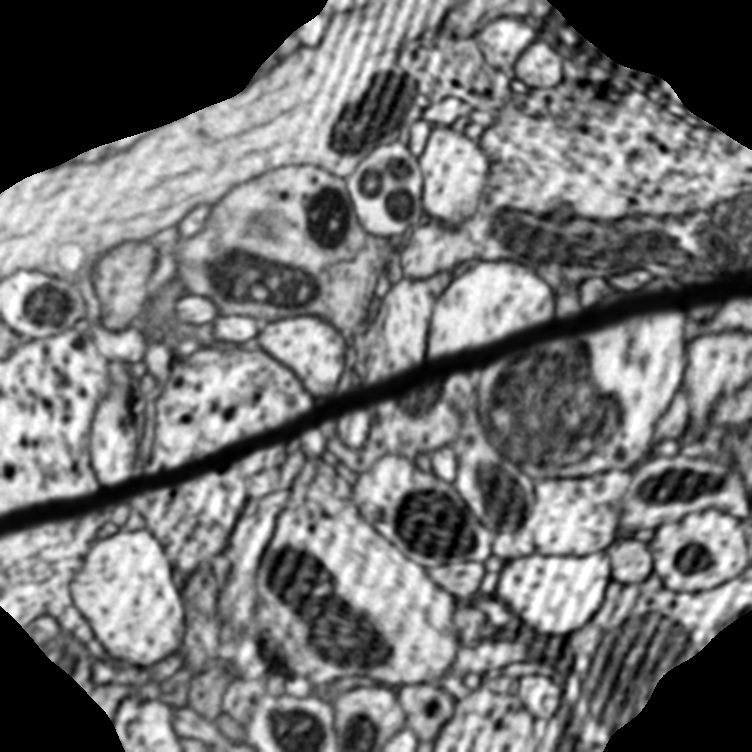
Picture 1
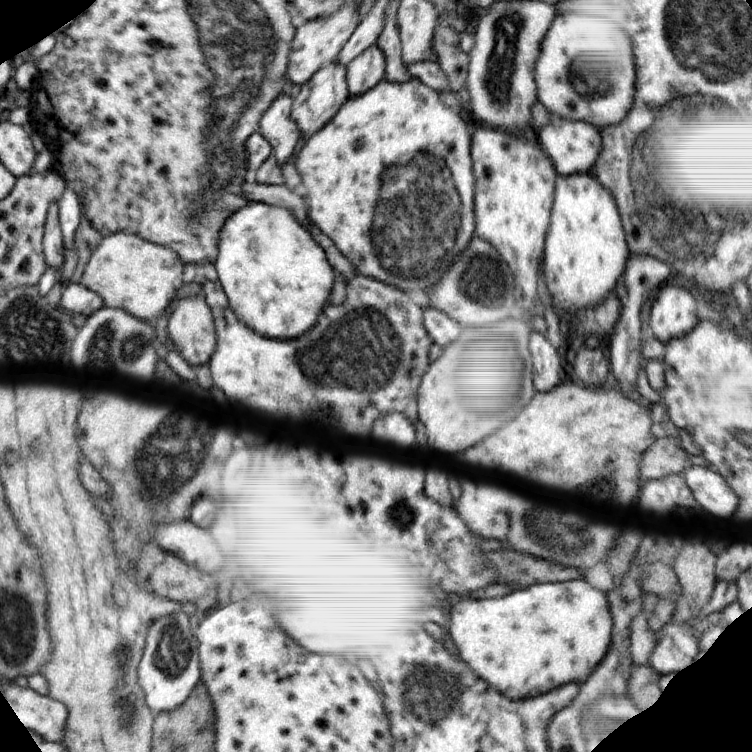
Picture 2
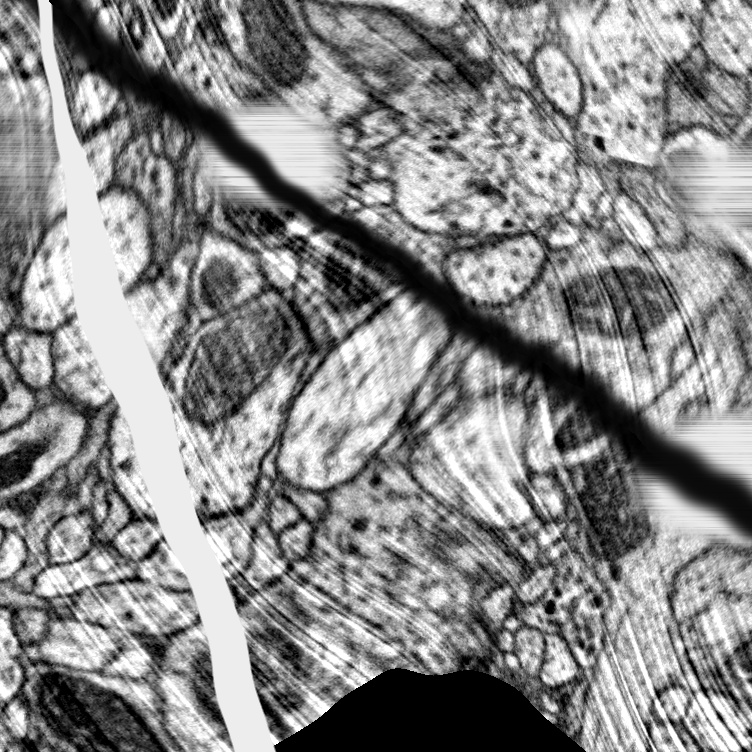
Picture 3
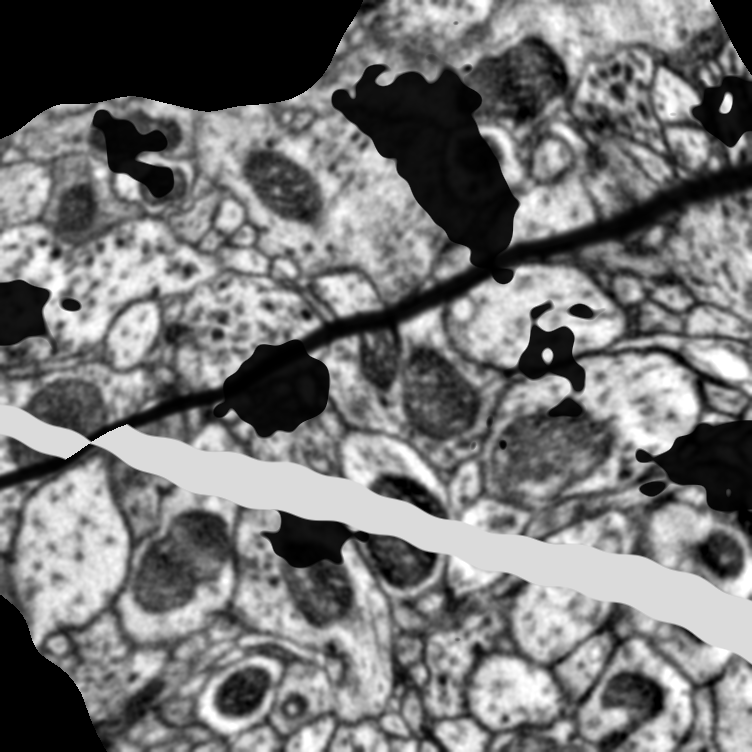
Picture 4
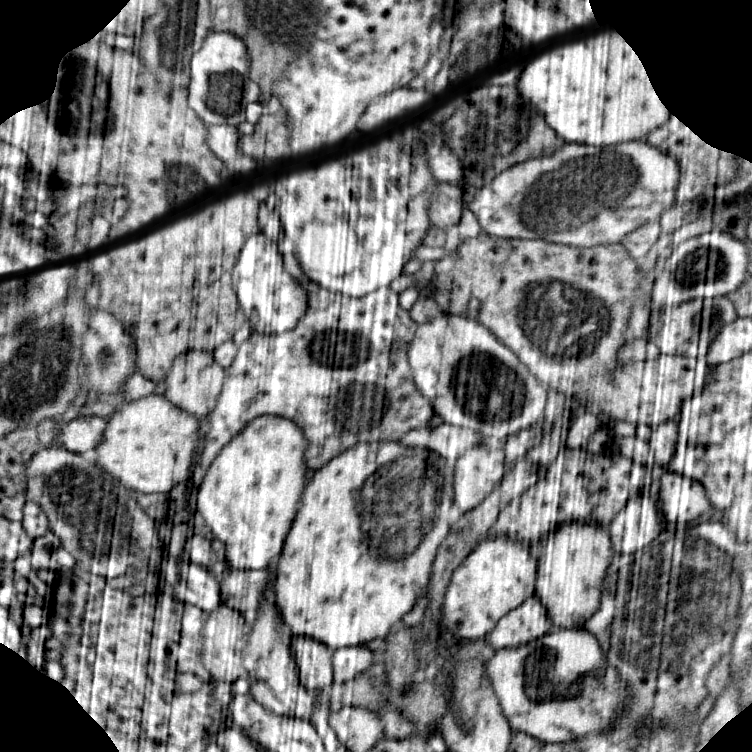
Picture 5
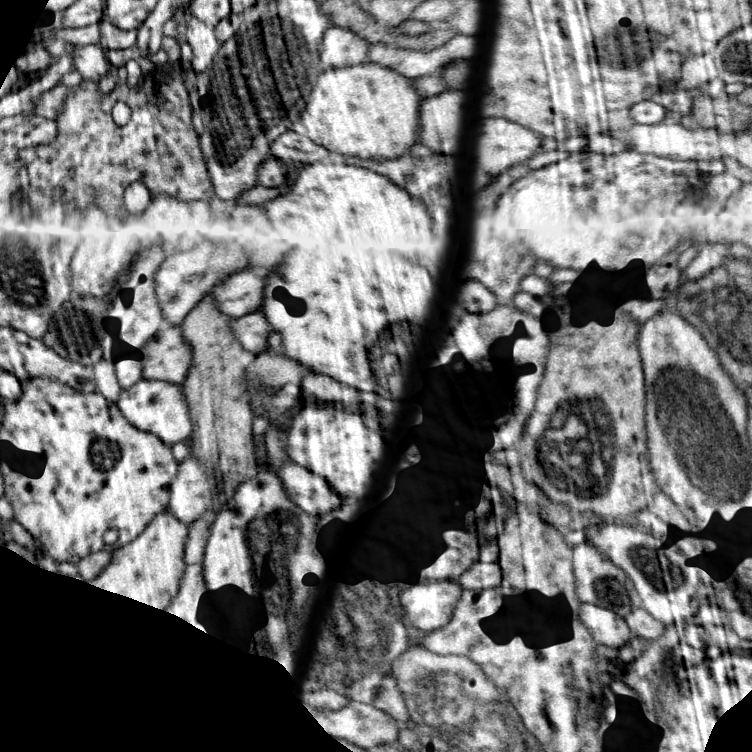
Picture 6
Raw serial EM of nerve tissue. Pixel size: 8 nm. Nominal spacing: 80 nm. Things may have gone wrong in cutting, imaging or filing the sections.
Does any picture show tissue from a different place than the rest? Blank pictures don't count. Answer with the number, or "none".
none

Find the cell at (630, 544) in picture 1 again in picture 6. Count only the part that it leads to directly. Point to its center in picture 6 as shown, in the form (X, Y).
(310, 492)

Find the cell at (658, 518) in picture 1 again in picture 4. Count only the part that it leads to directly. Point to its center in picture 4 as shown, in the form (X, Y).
(721, 565)

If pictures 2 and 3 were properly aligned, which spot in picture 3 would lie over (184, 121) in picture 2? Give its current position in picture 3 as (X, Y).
(364, 595)

